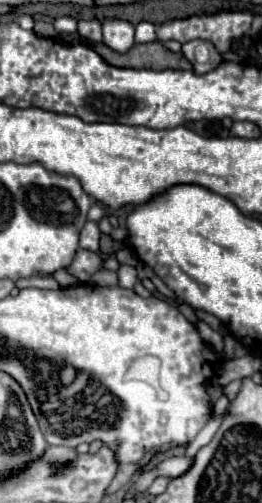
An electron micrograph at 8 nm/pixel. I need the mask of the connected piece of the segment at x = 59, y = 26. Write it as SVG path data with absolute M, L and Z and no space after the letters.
M59 17L54 21L54 28L58 33L74 33L77 30L77 20L73 17Z

